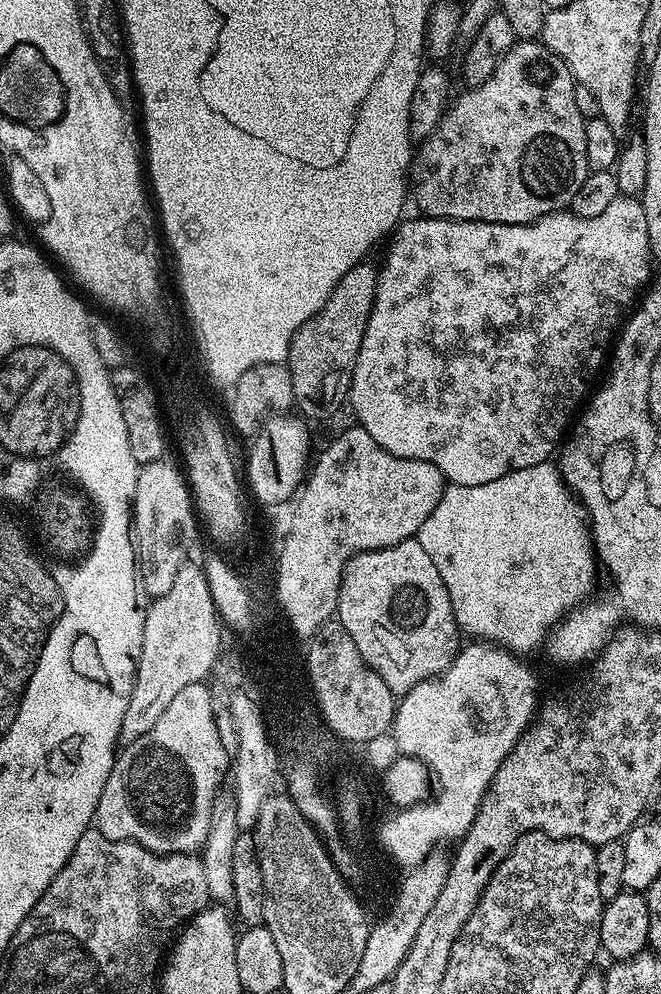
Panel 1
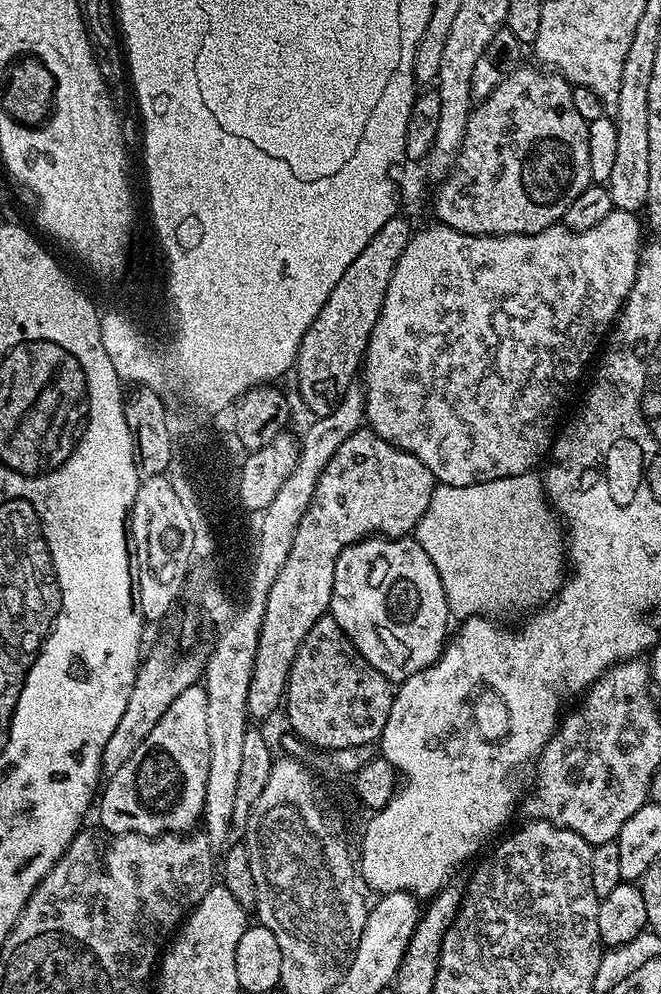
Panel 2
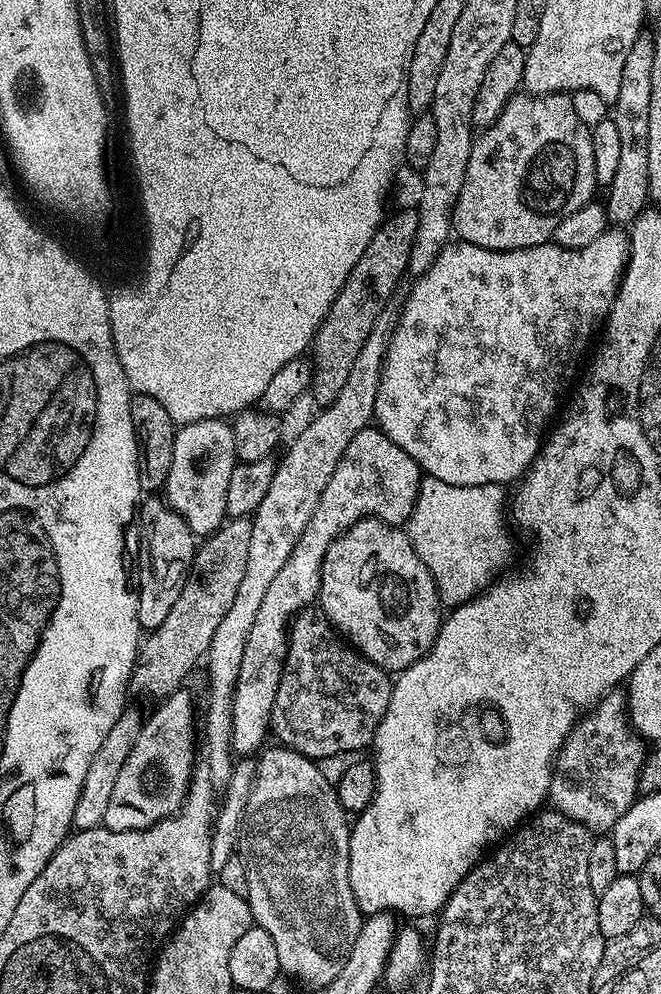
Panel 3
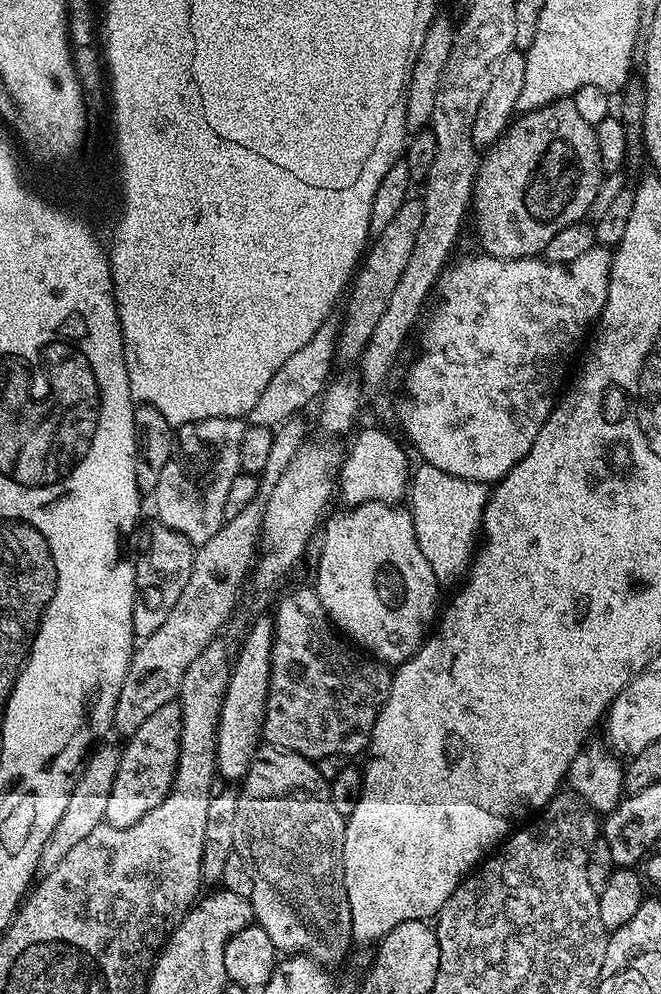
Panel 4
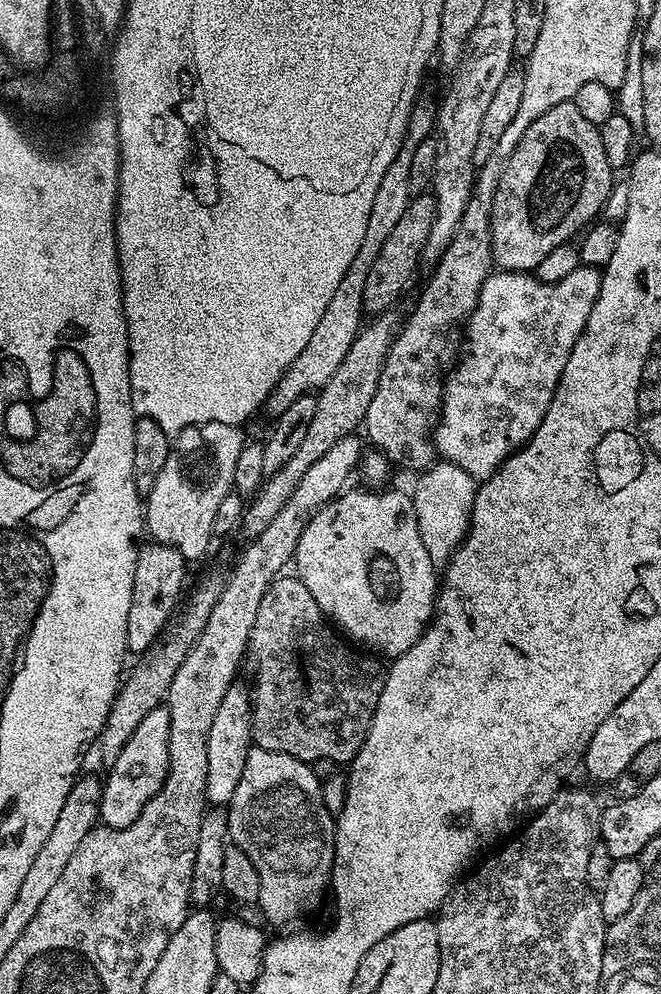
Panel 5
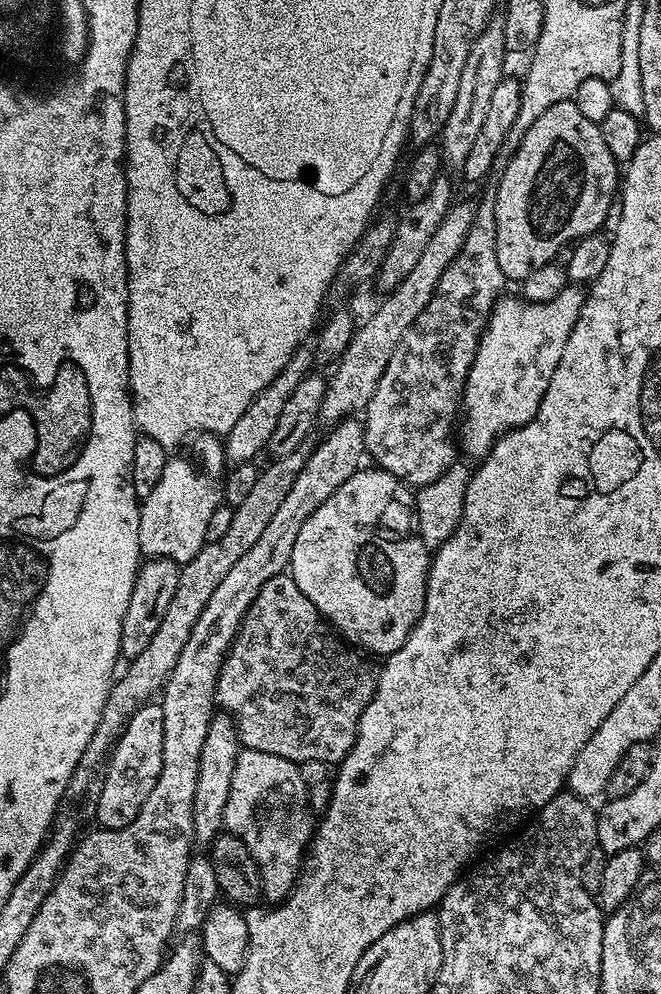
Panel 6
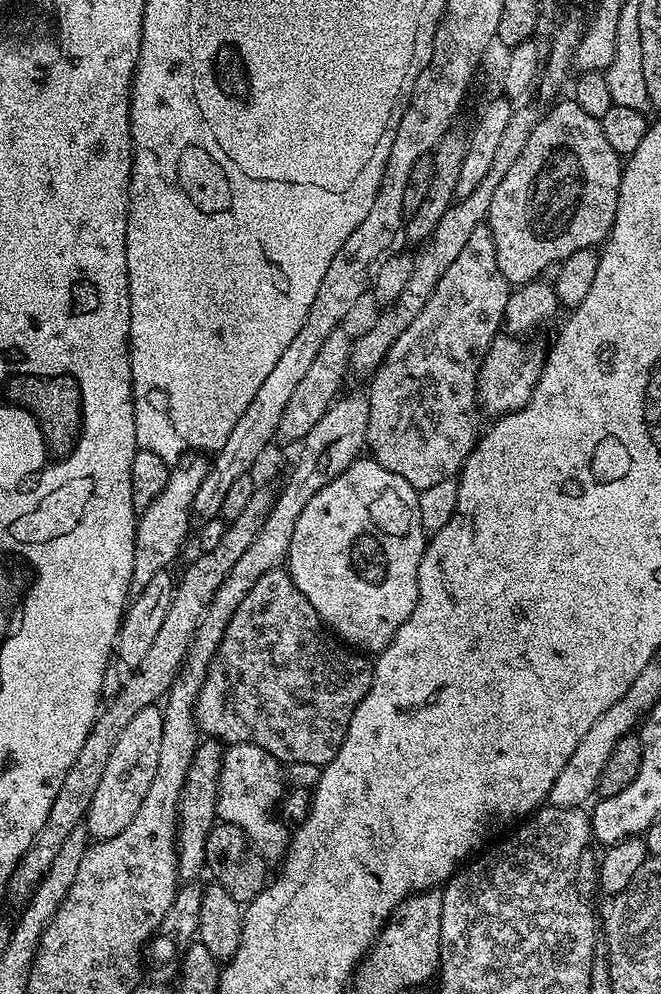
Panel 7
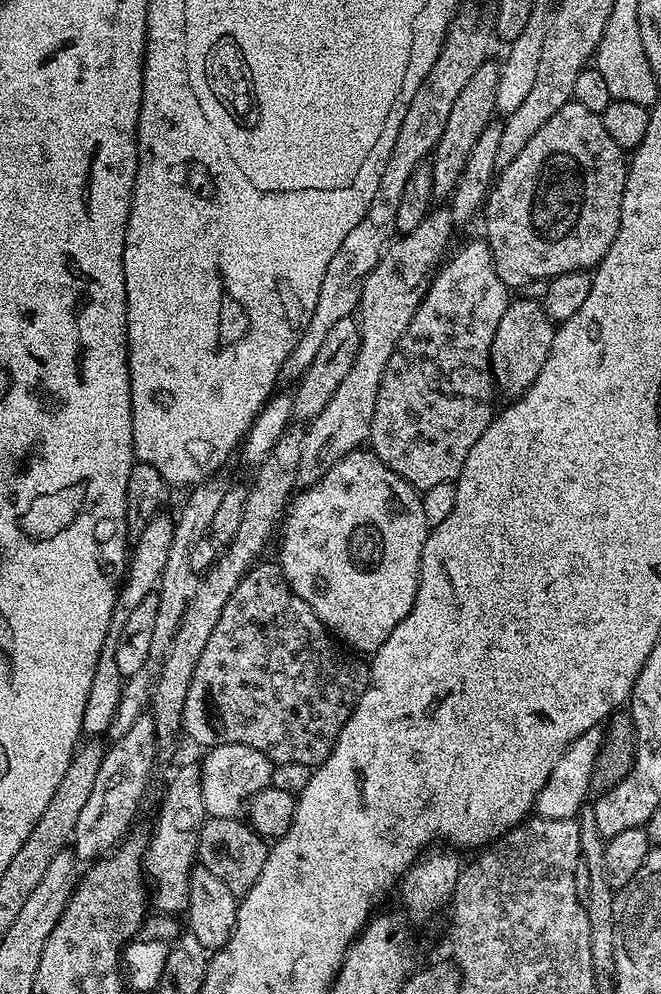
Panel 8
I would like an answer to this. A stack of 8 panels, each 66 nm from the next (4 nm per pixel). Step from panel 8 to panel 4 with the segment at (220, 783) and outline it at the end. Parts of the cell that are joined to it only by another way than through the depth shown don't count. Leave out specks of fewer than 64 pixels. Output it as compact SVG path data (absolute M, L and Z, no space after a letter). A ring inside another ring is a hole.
M261 746L256 749L254 758L250 762L250 770L244 775L239 785L237 794L237 810L234 817L235 851L247 865L252 873L253 890L250 897L255 923L266 934L270 934L270 942L274 942L277 953L291 954L294 956L309 956L318 964L333 966L348 952L348 947L353 947L352 939L352 915L350 904L346 898L346 882L344 881L344 863L342 862L342 850L344 849L344 821L345 816L334 810L334 802L330 798L330 784L322 778L322 774L316 769L315 763L293 752L287 752L281 748Z

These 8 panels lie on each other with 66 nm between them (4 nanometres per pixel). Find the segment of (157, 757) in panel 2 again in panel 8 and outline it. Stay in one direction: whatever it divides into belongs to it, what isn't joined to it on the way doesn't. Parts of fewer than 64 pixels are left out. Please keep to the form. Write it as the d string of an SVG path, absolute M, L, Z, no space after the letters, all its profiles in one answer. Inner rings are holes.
M143 714L132 725L126 734L113 739L111 746L104 753L104 761L98 778L95 779L94 790L78 817L77 828L73 832L71 847L76 853L77 861L95 861L105 854L111 853L129 835L128 827L140 808L140 799L148 788L148 779L152 776L152 767L156 764L158 749L154 722L151 715Z

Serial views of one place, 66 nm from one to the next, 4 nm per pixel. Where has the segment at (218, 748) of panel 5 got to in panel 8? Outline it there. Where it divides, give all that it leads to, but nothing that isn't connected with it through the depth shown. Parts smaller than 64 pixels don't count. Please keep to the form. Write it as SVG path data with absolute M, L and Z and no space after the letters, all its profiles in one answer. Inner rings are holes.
M196 766L184 768L181 770L180 776L174 777L169 782L168 789L164 792L164 798L160 802L160 813L156 816L156 837L150 840L146 848L146 872L150 877L151 887L154 889L154 908L157 913L180 914L187 909L190 876L198 860L199 832L202 830L205 819L206 813L202 800L200 769Z

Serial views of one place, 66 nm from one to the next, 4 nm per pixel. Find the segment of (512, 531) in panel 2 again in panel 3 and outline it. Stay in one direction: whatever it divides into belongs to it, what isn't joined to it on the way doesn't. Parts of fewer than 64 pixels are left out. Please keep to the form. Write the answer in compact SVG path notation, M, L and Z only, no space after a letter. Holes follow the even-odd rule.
M433 476L421 479L406 531L418 558L430 570L445 609L454 609L479 596L509 567L512 540L508 537L504 492L498 484L450 486L450 482L438 482Z

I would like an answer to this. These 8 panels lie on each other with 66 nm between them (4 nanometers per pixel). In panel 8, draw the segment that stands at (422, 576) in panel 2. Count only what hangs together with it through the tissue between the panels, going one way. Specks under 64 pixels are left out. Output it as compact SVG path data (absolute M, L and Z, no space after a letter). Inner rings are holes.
M357 450L346 454L346 458L338 461L321 480L307 485L303 491L291 501L282 520L284 537L280 540L280 557L278 557L280 568L284 571L284 577L288 579L288 585L292 587L294 594L298 594L298 598L305 600L310 606L310 610L314 610L314 614L318 614L318 618L333 637L339 638L349 649L355 650L357 653L374 654L382 646L382 642L386 642L386 638L390 638L394 626L398 626L398 622L402 622L402 618L406 618L406 614L410 614L410 606L414 606L414 598L420 581L422 546L430 531L421 497L418 495L417 489L407 484L398 474L394 474L394 470L387 468L371 450Z

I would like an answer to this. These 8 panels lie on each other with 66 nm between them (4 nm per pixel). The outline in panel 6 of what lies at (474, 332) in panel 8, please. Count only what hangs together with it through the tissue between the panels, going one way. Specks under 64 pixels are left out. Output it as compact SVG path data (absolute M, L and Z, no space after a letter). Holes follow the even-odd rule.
M487 184L483 185L484 197L475 201L474 222L466 233L462 248L458 250L458 256L450 262L450 266L446 266L442 278L438 278L434 298L426 302L426 310L422 310L422 314L414 318L410 330L402 334L402 342L398 342L398 350L390 354L390 363L386 370L382 370L378 390L374 390L374 398L370 398L362 416L364 447L367 455L376 459L373 460L375 467L383 468L409 486L434 482L434 478L442 478L442 474L457 463L458 444L453 432L462 408L466 378L480 345L480 336L492 317L492 308L505 291L506 278L502 274L502 266L498 266L498 230L494 218L496 184Z

